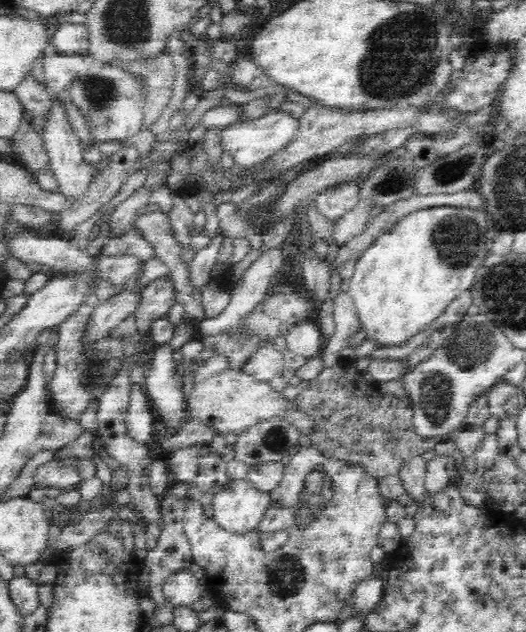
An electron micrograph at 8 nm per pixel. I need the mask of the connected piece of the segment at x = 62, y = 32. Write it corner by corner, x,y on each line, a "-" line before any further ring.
84,23
59,24
53,33
54,52
61,55
85,54
88,48
88,31

